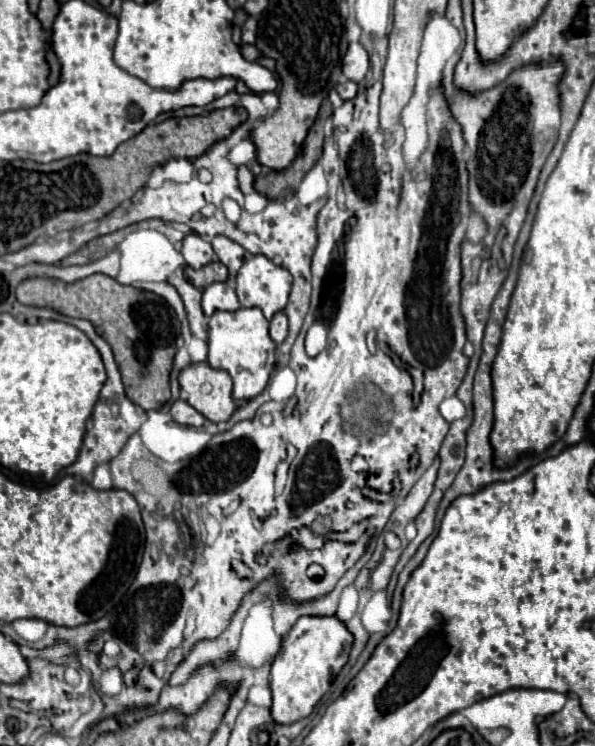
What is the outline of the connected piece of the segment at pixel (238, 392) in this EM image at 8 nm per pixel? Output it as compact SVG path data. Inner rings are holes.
M238 308L236 312L214 312L208 324L208 362L212 368L226 370L234 380L234 396L250 400L258 396L274 370L274 340L268 334L268 320L260 308Z

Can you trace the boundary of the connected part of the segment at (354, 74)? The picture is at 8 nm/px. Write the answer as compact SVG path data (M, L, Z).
M350 44L344 60L342 60L342 74L352 80L352 82L360 82L366 72L370 68L370 62L368 62L368 52L364 50L362 44Z

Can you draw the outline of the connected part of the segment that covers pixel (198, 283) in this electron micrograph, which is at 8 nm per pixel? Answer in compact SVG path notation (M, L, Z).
M214 260L214 262L210 262L210 264L206 264L206 266L198 268L198 270L186 266L186 268L184 268L184 274L186 274L186 278L188 278L196 288L202 290L202 288L210 286L212 282L224 282L224 280L228 278L228 268L226 268L220 260Z

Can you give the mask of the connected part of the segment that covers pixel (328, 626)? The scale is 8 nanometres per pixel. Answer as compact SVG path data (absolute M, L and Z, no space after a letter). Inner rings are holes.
M300 616L292 630L284 636L282 648L272 662L272 718L278 724L292 724L306 718L322 694L328 692L332 678L348 662L354 636L336 616Z

